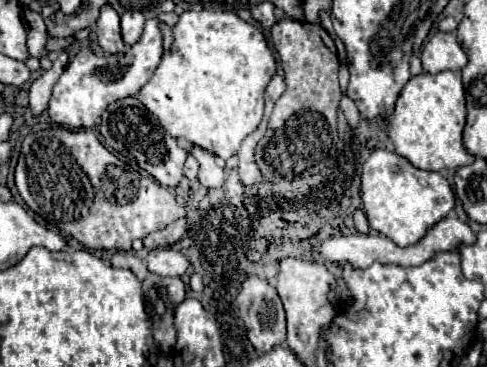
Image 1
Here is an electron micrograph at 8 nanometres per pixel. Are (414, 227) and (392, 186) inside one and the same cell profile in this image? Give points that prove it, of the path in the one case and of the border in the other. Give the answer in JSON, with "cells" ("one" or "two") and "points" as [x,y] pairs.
{"cells":"one","points":[[410,215]]}

